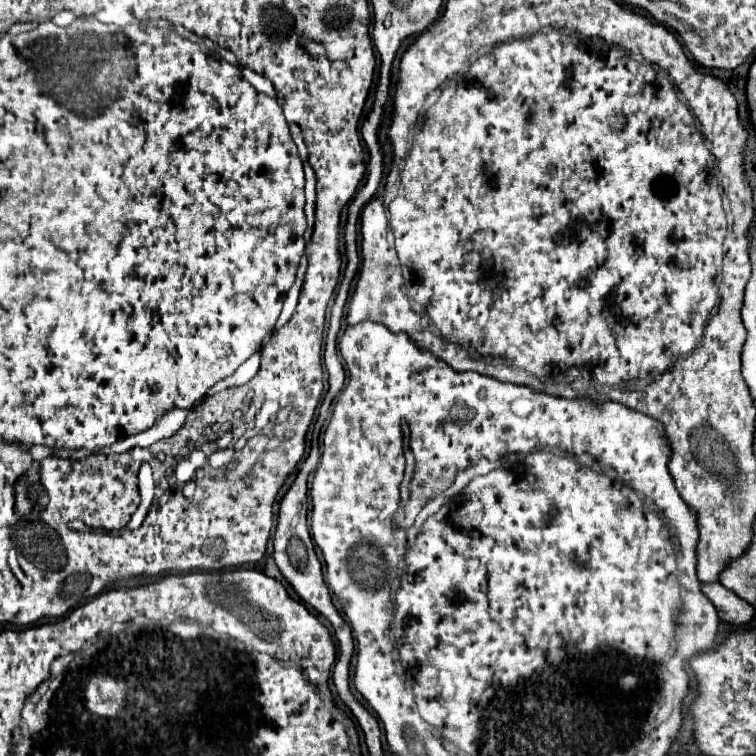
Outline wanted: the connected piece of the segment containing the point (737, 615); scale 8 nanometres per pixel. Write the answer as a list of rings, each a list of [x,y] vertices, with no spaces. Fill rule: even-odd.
[[[713,582],[713,584],[701,584],[701,590],[707,594],[707,598],[713,602],[713,606],[719,612],[719,618],[731,624],[747,624],[751,622],[755,608],[749,606],[743,598],[737,598],[731,590],[727,590],[723,584]]]

